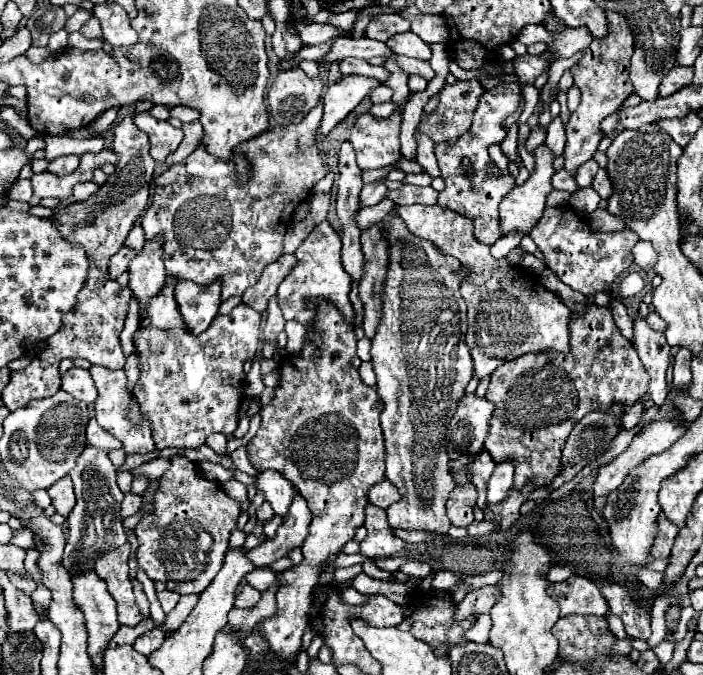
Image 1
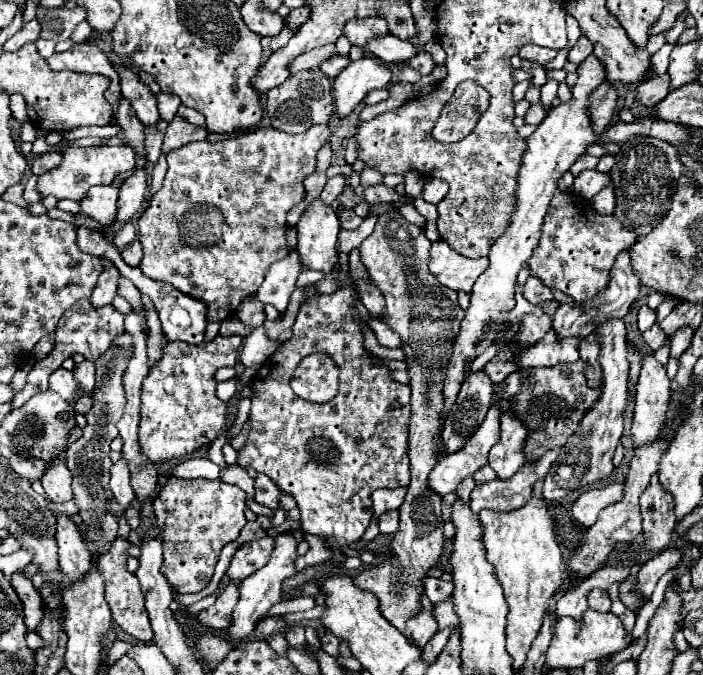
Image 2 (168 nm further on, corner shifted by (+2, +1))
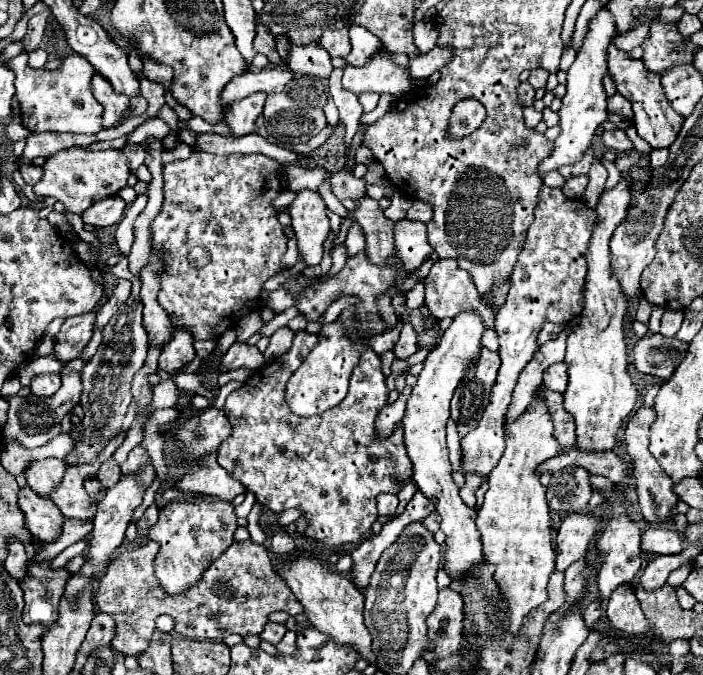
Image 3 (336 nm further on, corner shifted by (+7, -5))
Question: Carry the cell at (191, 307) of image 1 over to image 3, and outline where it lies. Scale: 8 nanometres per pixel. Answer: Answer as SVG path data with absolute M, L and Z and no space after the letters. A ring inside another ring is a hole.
M177 328L175 330L175 338L163 348L163 352L159 356L159 368L169 372L169 374L175 374L183 366L193 362L195 350L193 350L191 342L193 342L193 336L187 330Z

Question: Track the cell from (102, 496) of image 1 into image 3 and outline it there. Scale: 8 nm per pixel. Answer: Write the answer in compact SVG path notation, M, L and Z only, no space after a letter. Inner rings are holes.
M129 296L129 300L113 314L109 324L103 328L103 342L81 372L83 374L81 406L85 418L83 418L83 436L77 444L79 462L93 460L107 446L107 442L119 432L125 412L131 404L129 388L133 374L143 366L145 356L147 356L147 334L141 324L141 300Z

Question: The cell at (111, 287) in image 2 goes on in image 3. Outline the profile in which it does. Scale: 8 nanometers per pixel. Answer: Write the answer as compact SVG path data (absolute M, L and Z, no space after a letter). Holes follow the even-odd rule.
M81 314L65 320L57 334L57 344L53 348L53 356L61 364L67 364L81 356L83 348L89 344L93 336L93 322L95 314Z

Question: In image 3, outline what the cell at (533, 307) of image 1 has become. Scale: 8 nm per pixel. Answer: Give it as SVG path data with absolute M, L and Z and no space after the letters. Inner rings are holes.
M563 362L549 366L545 370L545 374L543 374L543 384L553 392L565 394L565 388L567 388L567 366Z

